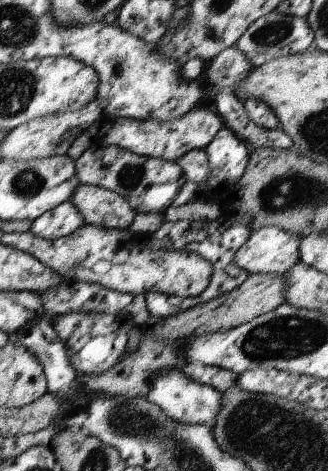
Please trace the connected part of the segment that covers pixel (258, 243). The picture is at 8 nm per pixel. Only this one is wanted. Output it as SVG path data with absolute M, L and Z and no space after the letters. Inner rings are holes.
M262 227L252 231L250 238L235 252L237 267L248 274L283 274L299 262L299 235L286 232L278 227Z

